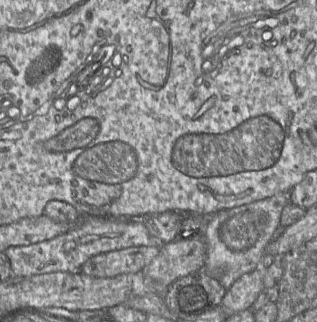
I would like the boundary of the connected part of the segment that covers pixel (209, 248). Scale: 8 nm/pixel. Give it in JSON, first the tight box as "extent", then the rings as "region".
{"extent":[201,194,288,290],"region":[[[286,194],[276,195],[208,216],[203,221],[201,232],[206,244],[203,270],[228,290],[242,275],[260,267],[266,248],[280,226],[281,212],[288,202]]]}

